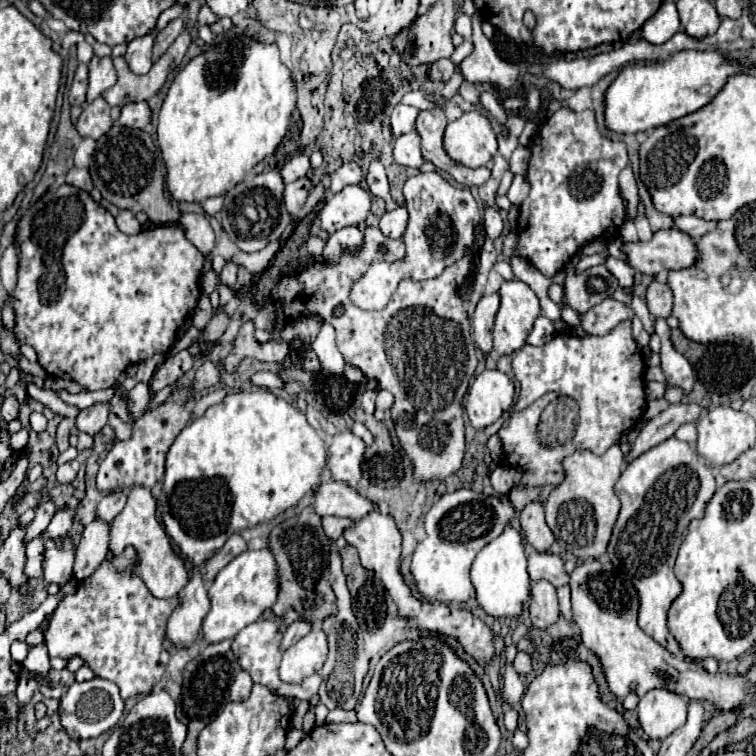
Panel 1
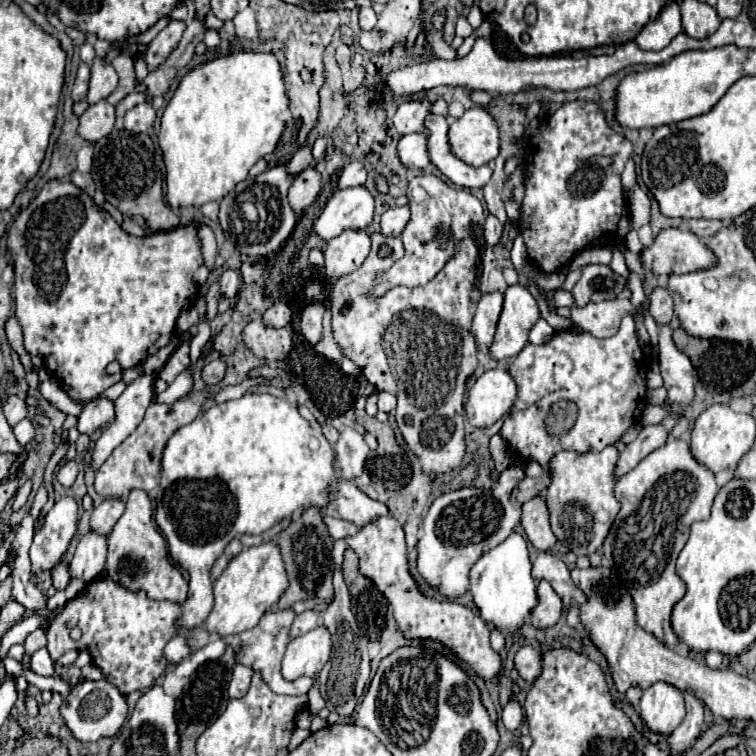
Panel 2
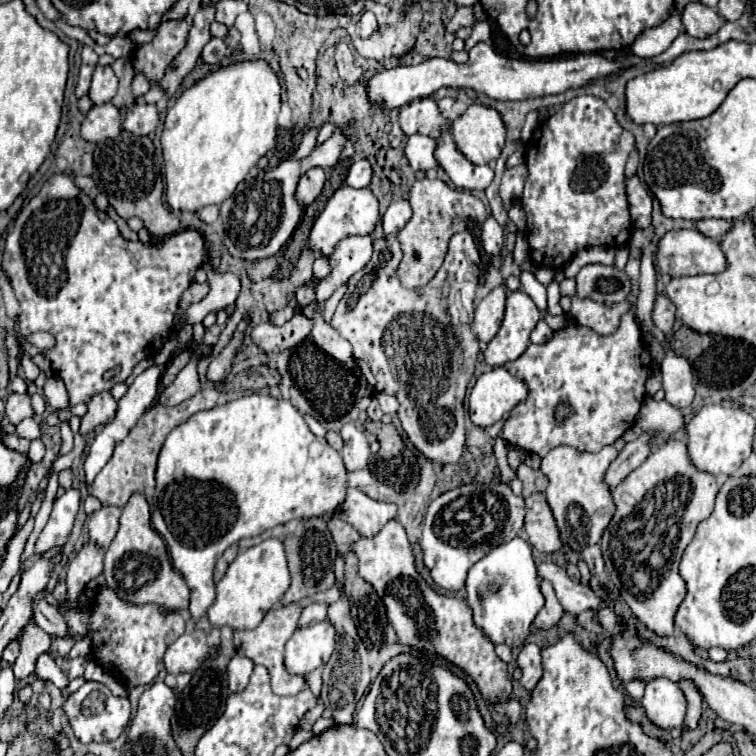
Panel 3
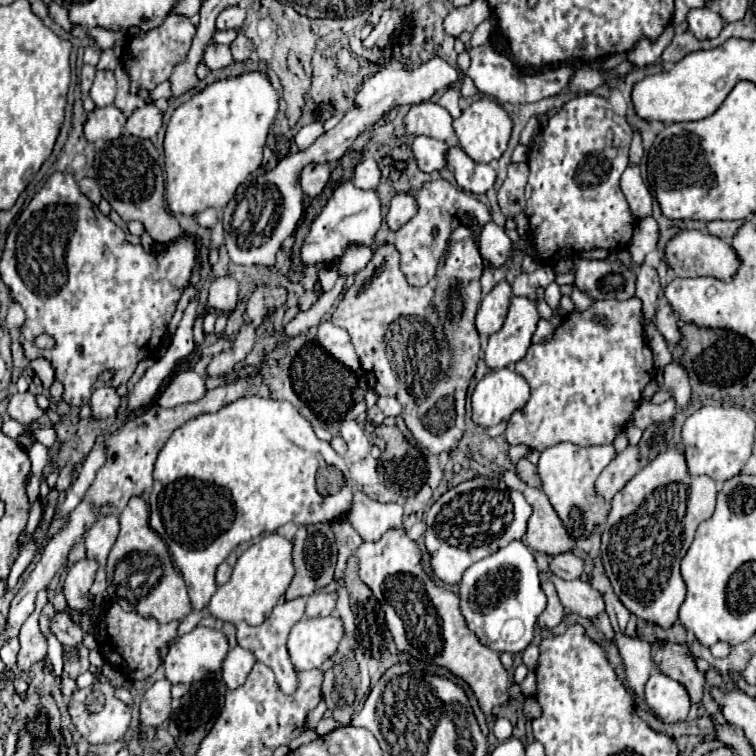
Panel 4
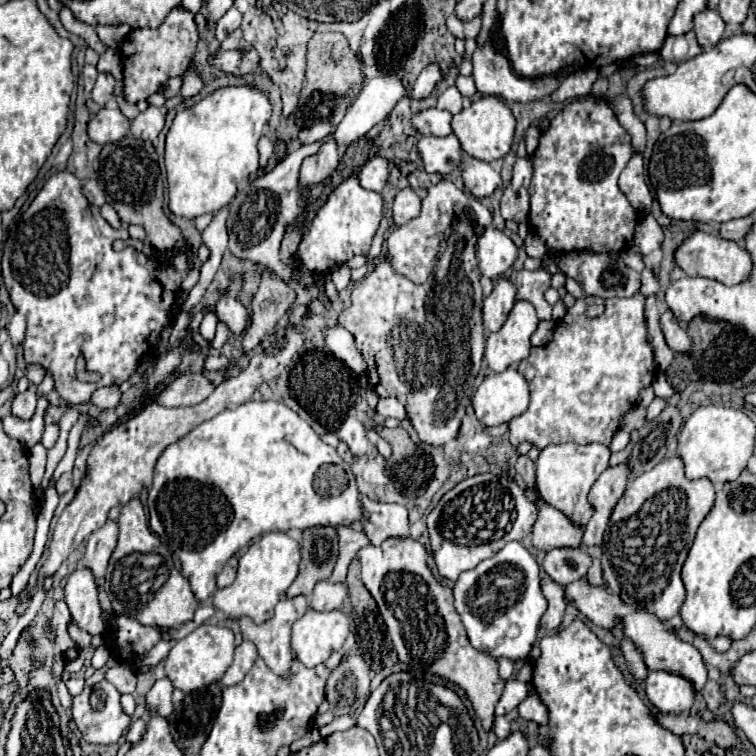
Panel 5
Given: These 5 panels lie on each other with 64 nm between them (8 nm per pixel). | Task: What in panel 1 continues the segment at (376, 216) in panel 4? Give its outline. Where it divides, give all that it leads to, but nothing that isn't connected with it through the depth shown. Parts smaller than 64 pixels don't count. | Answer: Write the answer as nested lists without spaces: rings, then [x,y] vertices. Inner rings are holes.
[[[360,186],[342,188],[320,210],[320,226],[332,234],[344,226],[358,226],[370,212],[370,194]]]

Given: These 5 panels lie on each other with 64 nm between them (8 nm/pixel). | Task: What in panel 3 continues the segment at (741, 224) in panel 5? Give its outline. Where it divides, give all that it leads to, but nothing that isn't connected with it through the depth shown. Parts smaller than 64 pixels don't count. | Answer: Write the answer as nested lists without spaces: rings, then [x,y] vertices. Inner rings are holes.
[[[700,220],[700,222],[696,222],[696,228],[698,228],[698,232],[702,232],[706,238],[710,238],[710,240],[720,240],[720,238],[726,234],[726,230],[730,228],[730,224],[728,224],[726,220]]]

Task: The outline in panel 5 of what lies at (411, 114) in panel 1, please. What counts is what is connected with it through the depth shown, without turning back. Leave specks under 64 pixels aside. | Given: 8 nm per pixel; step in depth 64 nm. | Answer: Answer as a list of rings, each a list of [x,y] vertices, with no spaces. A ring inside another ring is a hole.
[[[426,108],[412,116],[412,126],[422,136],[450,136],[452,134],[450,120],[452,120],[450,112],[438,108]]]

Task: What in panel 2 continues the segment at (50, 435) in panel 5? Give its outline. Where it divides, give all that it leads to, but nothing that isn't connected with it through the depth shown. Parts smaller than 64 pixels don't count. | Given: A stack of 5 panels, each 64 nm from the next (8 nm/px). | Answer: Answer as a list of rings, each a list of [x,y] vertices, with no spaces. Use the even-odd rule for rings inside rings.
[[[22,420],[20,424],[16,424],[14,426],[14,436],[16,436],[18,444],[26,446],[34,438],[34,424],[32,424],[32,420]]]

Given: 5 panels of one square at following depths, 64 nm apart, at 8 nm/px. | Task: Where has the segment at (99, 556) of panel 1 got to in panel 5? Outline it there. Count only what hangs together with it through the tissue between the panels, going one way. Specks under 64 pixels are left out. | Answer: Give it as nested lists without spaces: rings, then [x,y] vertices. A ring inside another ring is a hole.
[[[76,568],[64,588],[64,600],[70,608],[72,620],[86,630],[88,634],[96,636],[104,632],[104,620],[102,620],[102,610],[98,604],[98,590],[96,590],[96,580],[88,568]]]

